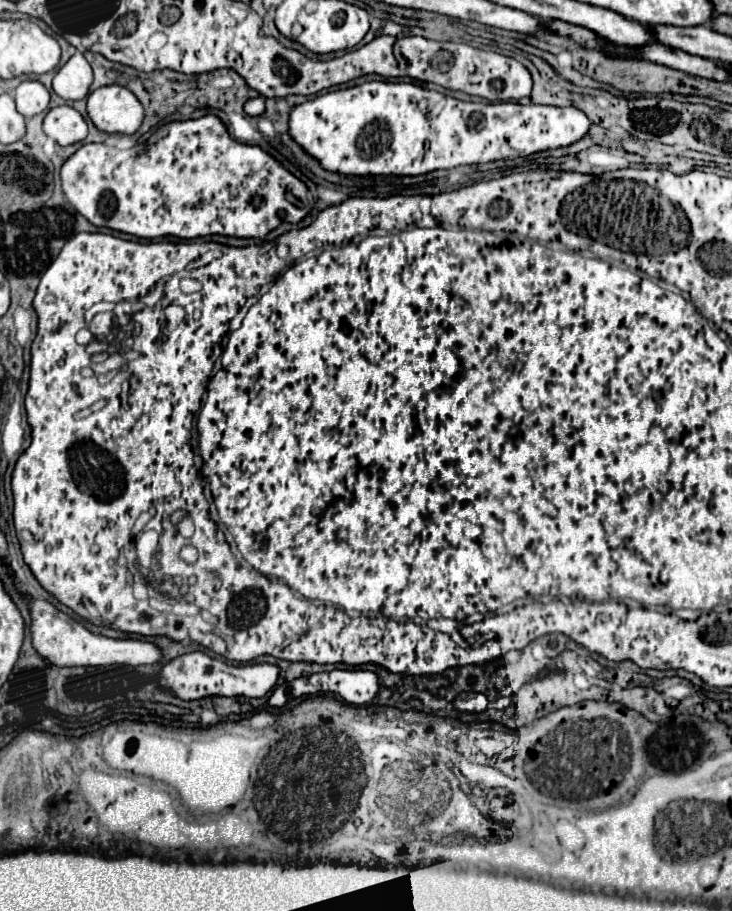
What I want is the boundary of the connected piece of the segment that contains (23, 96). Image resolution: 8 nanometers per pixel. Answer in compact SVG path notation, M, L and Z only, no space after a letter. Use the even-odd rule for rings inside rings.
M28 79L28 81L22 81L14 89L14 99L16 99L16 109L24 117L32 117L32 115L42 113L48 107L50 93L48 93L48 89L40 81Z

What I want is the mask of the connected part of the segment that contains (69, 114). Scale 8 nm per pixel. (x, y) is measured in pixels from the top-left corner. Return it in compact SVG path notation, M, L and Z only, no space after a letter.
M70 105L54 107L44 117L44 133L60 145L72 145L84 141L88 135L88 125L84 117Z

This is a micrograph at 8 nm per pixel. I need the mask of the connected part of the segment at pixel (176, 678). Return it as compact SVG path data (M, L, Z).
M202 651L186 653L162 667L160 683L170 689L180 699L202 699L206 695L222 695L222 697L262 697L276 685L280 675L280 667L272 663L254 663L254 665L228 665L220 659L212 659Z

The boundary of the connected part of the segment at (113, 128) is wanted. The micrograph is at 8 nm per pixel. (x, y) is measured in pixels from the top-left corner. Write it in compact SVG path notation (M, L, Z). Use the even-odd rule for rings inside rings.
M114 83L88 95L88 117L104 133L132 135L144 119L144 109L130 89Z

